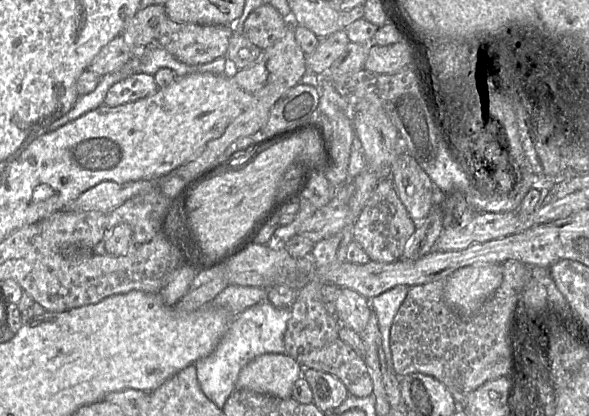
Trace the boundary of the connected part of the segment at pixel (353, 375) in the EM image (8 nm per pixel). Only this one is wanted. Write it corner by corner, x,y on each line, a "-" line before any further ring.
341,339
299,356
296,361
303,368
329,373
343,382
349,395
358,398
373,393
373,383
364,358

